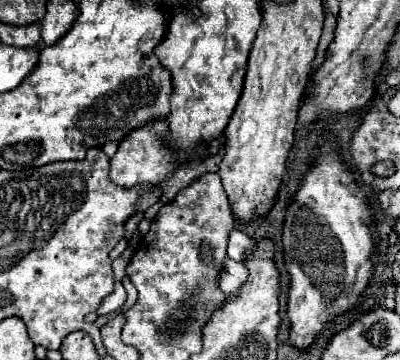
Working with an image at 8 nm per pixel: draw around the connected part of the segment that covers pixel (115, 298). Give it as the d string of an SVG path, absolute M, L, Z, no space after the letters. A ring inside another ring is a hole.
M116 280L116 282L114 282L114 292L112 292L108 298L104 298L102 306L98 308L98 314L114 312L114 310L118 310L124 302L126 302L126 290L124 290L122 282L118 282L118 280Z

